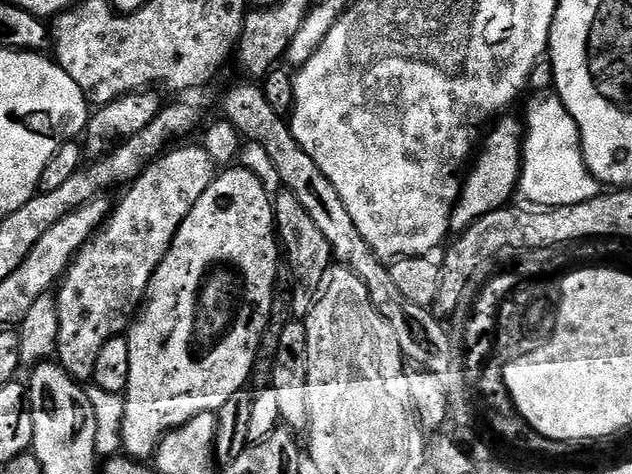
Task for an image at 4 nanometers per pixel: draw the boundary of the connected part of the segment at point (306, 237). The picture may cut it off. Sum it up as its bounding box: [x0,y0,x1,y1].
[274,191,334,318]

